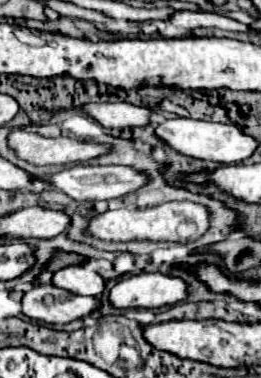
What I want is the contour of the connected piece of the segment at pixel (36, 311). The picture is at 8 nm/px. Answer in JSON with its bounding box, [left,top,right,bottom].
[22,285,98,323]

